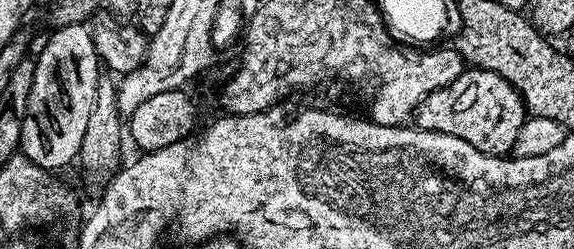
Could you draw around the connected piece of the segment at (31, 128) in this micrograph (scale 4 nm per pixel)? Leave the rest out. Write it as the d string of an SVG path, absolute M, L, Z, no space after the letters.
M86 25L61 27L49 38L43 51L37 54L33 88L29 92L21 128L22 154L44 168L65 166L71 157L72 160L76 157L77 128L89 121L95 89L101 77L101 61Z

